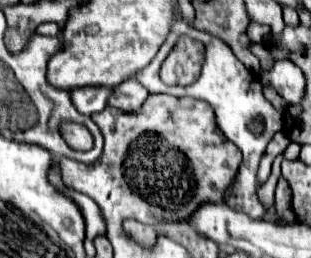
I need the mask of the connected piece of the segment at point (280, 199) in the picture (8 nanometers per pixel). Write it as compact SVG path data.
M279 179L279 183L277 183L275 207L277 207L277 213L279 213L283 223L295 221L295 215L293 215L293 209L291 209L291 191L289 191L289 185L287 185L285 179Z

